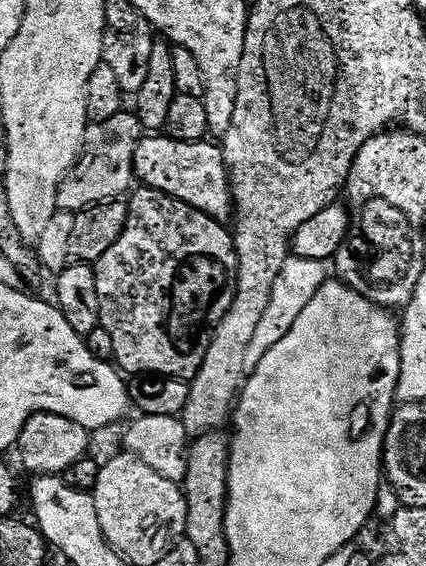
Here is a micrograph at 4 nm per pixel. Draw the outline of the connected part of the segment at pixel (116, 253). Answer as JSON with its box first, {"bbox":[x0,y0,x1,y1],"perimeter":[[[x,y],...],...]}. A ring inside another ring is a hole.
{"bbox":[93,187,238,381],"perimeter":[[[138,187],[129,194],[126,226],[120,239],[93,266],[96,295],[100,295],[98,323],[112,338],[117,368],[126,375],[159,373],[161,377],[193,381],[204,363],[204,355],[208,355],[216,327],[234,302],[238,256],[231,230],[204,211],[196,211],[196,207],[188,207],[188,203],[177,201],[167,193]]]}

